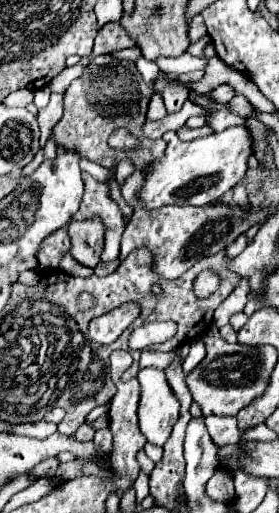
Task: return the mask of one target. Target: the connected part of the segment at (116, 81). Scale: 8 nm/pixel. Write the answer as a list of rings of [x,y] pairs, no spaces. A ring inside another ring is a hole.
[[[98,55],[86,65],[82,77],[74,79],[70,83],[70,87],[66,89],[64,115],[56,123],[56,127],[52,129],[52,139],[56,141],[58,147],[74,147],[76,145],[88,161],[104,165],[112,171],[112,177],[108,183],[110,197],[116,199],[116,203],[120,203],[120,209],[122,209],[122,215],[126,221],[130,221],[132,209],[124,203],[124,199],[118,191],[118,183],[114,181],[114,169],[116,169],[118,161],[126,159],[128,151],[112,149],[108,145],[108,137],[116,129],[126,127],[130,135],[140,139],[142,137],[142,123],[146,121],[146,109],[148,109],[152,93],[154,93],[154,83],[152,85],[144,83],[142,75],[138,73],[138,69],[132,61],[124,61],[124,59],[118,59],[114,55]]]

